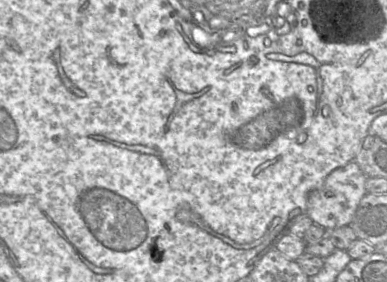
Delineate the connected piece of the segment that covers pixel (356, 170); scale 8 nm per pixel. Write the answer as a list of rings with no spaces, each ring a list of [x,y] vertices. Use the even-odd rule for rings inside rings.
[[[355,161],[333,170],[321,188],[313,190],[307,198],[307,216],[325,229],[335,229],[349,225],[363,196],[367,194],[367,176]]]

